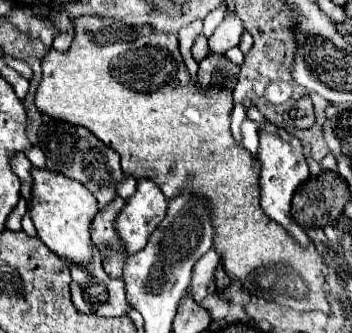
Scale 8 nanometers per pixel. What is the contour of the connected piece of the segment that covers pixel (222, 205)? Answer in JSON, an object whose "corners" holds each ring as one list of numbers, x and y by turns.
{"corners":[[85,16,85,18,75,20,75,38,73,38,71,50,69,52,57,52,57,50,51,48,41,64,43,64,43,80,41,80,41,84,37,88,37,94,35,94,35,106,41,106,39,108,41,112,49,114,51,118,59,118,59,120,89,128,99,140,103,140,111,148,119,150,123,172,127,172,127,174,131,174,135,178,153,180,161,188,165,198,173,198,175,194,189,190,189,192,195,192,195,194,203,194,213,204,211,206,211,210,215,214,213,224,215,224,215,230,217,230,213,248,219,252,219,256,223,260,223,266,225,266,225,272,231,278,239,278,247,290,255,292,257,296,261,296,265,300,273,300,273,302,289,306,293,310,319,310,319,312,323,312,327,316,331,314,331,306,329,306,329,302,325,298,325,292,323,292,323,284,325,284,323,268,325,268,325,264,323,264,323,258,319,256,315,244,299,246,299,242,295,242,295,238,285,234,283,226,277,226,277,222,273,222,271,218,267,218,265,212,261,212,261,206,259,206,259,168,261,168,261,164,259,164,259,160,253,160,253,154,249,150,245,150,241,144,237,144,233,134,231,134,231,128,229,128,231,110,233,110,233,94,231,94,231,90,227,90,227,88,201,88,201,86,197,86,197,82,191,82,189,70,187,70,187,66,185,66,185,62,181,58,179,40,177,40,175,34,155,32,149,24,131,26,131,24,125,24,125,22,119,22,119,20,111,20,111,18,105,20,105,18,99,18,99,16]]}

